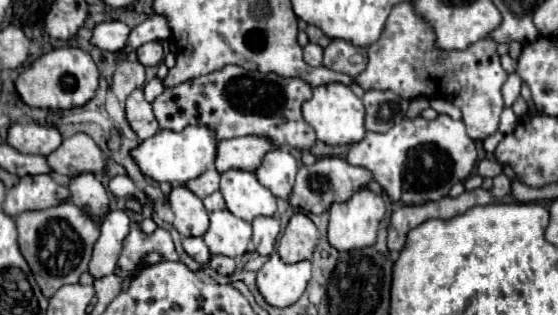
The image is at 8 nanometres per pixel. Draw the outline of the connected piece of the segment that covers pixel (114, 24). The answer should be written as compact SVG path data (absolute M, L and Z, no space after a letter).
M111 20L111 22L101 22L95 26L93 30L93 38L91 42L95 46L99 46L101 50L107 52L119 52L125 48L127 38L129 38L129 26L119 22L119 20Z

